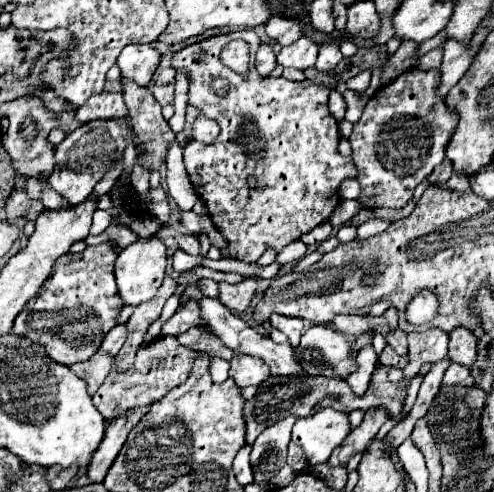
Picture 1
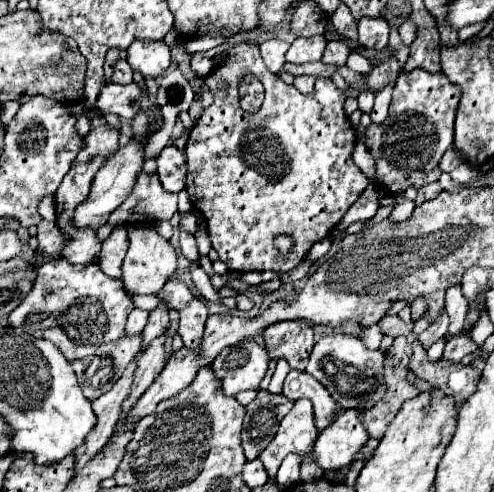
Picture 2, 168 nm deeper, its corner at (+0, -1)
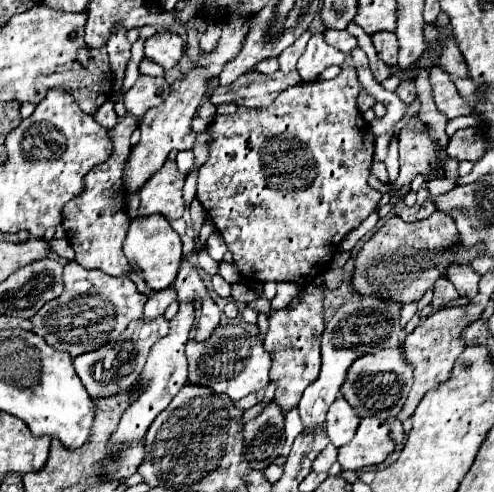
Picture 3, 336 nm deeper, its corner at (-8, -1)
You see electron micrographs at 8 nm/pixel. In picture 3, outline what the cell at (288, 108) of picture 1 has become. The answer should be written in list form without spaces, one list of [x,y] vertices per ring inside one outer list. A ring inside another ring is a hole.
[[[342,65],[336,79],[300,83],[296,87],[282,91],[276,97],[276,101],[266,109],[240,107],[234,115],[216,115],[216,119],[212,121],[210,129],[212,129],[214,141],[210,143],[210,157],[198,173],[198,195],[196,197],[202,203],[202,207],[206,209],[206,213],[212,217],[218,231],[222,233],[228,249],[234,255],[234,263],[238,265],[240,273],[248,281],[256,281],[256,283],[266,283],[266,281],[276,281],[276,283],[280,283],[280,281],[302,283],[304,281],[306,283],[306,281],[312,281],[314,277],[318,277],[320,273],[324,273],[328,269],[328,265],[332,263],[334,253],[336,253],[338,245],[342,243],[342,239],[352,229],[356,229],[374,211],[376,203],[382,199],[382,193],[372,189],[366,183],[368,175],[370,175],[370,165],[372,165],[372,159],[374,159],[374,135],[370,131],[370,125],[364,121],[362,113],[358,111],[358,105],[356,105],[356,97],[360,93],[360,89],[362,87],[360,87],[356,69],[350,67],[350,65]]]

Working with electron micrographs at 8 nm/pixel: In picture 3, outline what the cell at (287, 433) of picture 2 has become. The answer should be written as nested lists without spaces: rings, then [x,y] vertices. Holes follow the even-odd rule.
[[[352,297],[346,301],[334,317],[326,323],[322,333],[322,371],[320,377],[304,391],[302,401],[298,405],[304,431],[322,431],[328,407],[332,401],[340,397],[340,387],[344,385],[344,375],[348,367],[370,351],[382,351],[386,347],[400,347],[406,339],[406,331],[400,325],[402,303],[392,303],[390,299],[374,297]]]

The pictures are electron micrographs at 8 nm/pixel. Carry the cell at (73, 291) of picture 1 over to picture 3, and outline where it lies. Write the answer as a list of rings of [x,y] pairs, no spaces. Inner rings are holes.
[[[76,261],[64,267],[64,291],[60,297],[48,301],[34,317],[34,333],[52,343],[60,351],[68,351],[78,357],[88,351],[96,351],[104,343],[116,339],[130,321],[142,317],[146,297],[138,293],[136,285],[128,277],[112,277],[102,271],[88,271]]]

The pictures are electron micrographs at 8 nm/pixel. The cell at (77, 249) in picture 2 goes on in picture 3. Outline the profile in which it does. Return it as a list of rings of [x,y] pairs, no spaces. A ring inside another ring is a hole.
[[[126,115],[120,119],[120,123],[114,129],[110,129],[114,153],[106,163],[88,171],[88,175],[84,177],[84,181],[86,181],[84,193],[78,195],[76,199],[72,199],[64,207],[62,227],[66,229],[68,241],[72,243],[74,251],[76,251],[76,263],[80,263],[86,269],[100,269],[100,271],[114,275],[114,277],[128,275],[138,285],[138,291],[144,293],[146,297],[150,297],[152,295],[150,287],[130,267],[130,263],[126,261],[126,257],[122,253],[122,243],[126,239],[126,231],[130,225],[130,217],[126,213],[126,189],[124,189],[124,181],[122,181],[122,171],[124,171],[124,163],[126,163],[130,149],[132,149],[130,135],[136,127],[138,127],[136,117]]]

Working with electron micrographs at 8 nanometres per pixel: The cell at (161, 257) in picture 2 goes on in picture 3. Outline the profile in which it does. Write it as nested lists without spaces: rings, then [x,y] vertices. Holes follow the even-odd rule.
[[[154,213],[148,217],[136,217],[132,219],[124,241],[124,255],[152,291],[162,291],[170,287],[178,275],[178,267],[182,263],[182,241],[164,215]]]

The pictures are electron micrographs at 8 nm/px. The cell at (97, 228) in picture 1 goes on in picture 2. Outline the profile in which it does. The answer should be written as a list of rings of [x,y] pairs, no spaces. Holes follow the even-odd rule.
[[[140,171],[136,179],[136,187],[128,195],[128,199],[112,211],[108,217],[108,225],[118,223],[156,223],[168,221],[176,213],[176,195],[168,193],[158,175],[148,175]]]

